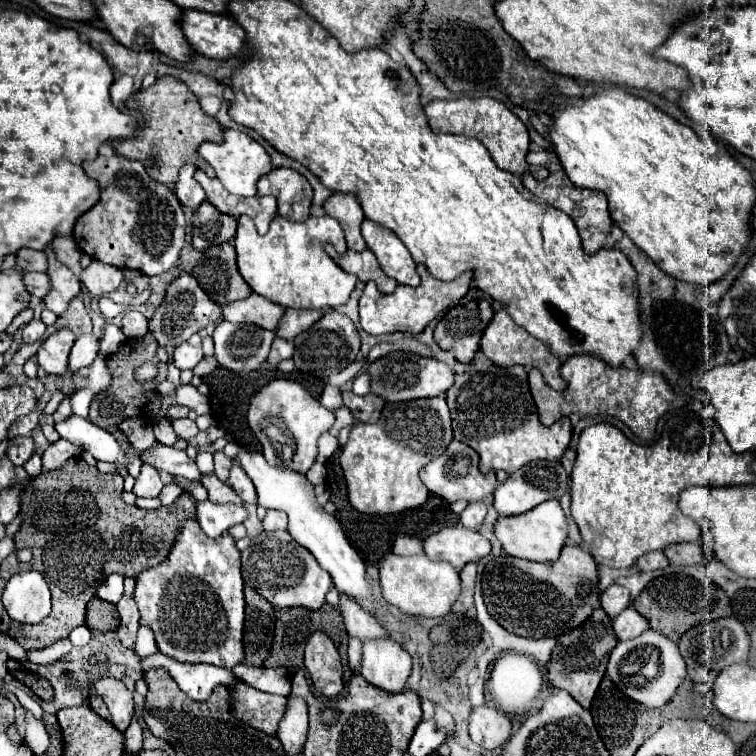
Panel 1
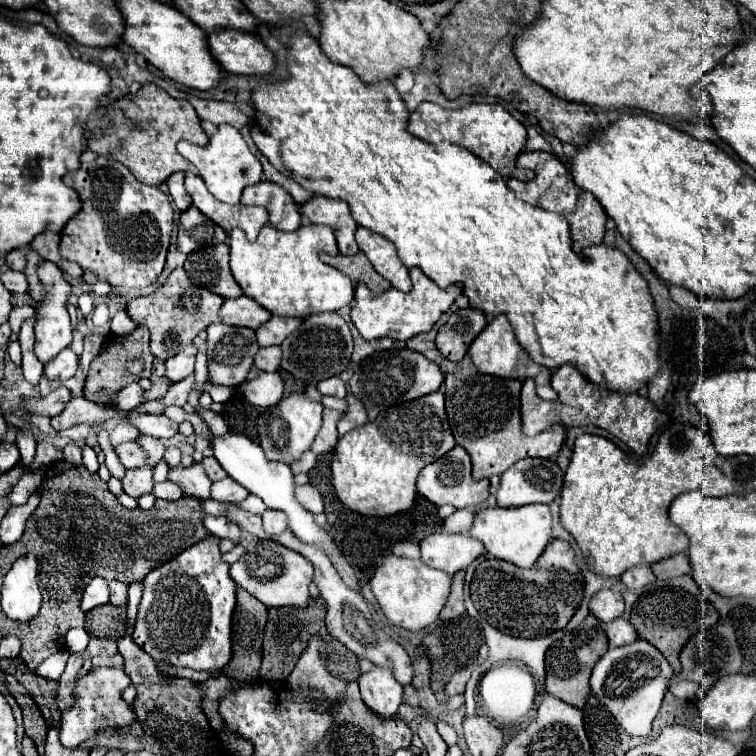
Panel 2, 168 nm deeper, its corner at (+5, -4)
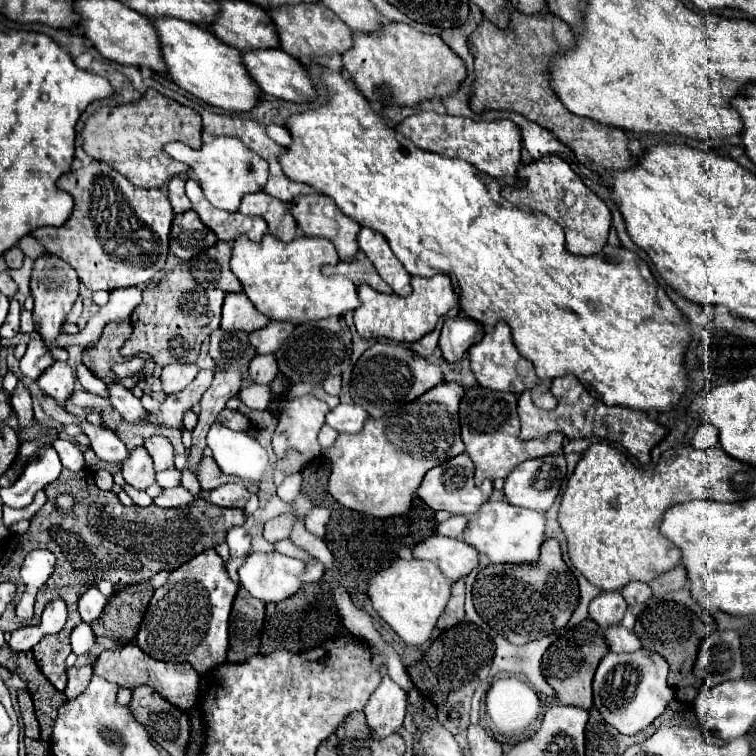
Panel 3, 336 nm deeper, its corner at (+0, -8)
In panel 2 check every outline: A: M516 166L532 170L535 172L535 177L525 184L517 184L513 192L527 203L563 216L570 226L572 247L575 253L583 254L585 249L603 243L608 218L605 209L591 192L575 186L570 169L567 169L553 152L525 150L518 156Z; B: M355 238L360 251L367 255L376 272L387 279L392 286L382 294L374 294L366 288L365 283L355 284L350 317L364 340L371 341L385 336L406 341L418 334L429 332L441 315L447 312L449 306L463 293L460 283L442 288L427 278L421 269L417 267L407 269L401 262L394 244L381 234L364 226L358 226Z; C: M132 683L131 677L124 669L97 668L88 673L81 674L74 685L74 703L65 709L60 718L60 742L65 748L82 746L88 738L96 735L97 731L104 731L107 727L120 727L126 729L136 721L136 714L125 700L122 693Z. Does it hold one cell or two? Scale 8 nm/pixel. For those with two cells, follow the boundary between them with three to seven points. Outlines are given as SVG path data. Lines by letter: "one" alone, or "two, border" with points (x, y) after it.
A: one
B: two, border (410, 269), (408, 273), (412, 287), (406, 292), (392, 287)
C: one

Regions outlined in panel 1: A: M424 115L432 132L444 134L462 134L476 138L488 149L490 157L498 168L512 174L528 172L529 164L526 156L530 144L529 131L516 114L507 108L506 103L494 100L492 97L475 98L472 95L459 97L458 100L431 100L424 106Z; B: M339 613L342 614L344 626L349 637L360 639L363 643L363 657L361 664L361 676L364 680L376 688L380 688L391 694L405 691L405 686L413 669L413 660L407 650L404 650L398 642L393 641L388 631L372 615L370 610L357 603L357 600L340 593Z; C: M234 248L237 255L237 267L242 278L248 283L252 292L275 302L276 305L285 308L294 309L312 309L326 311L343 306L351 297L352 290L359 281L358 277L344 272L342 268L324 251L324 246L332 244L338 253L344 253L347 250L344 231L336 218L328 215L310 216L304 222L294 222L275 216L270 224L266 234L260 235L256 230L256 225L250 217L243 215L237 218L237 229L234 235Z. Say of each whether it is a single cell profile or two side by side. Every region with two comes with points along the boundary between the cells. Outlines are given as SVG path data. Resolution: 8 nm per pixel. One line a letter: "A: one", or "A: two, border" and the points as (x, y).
A: one
B: two, border (389, 636), (367, 639), (362, 642)
C: one

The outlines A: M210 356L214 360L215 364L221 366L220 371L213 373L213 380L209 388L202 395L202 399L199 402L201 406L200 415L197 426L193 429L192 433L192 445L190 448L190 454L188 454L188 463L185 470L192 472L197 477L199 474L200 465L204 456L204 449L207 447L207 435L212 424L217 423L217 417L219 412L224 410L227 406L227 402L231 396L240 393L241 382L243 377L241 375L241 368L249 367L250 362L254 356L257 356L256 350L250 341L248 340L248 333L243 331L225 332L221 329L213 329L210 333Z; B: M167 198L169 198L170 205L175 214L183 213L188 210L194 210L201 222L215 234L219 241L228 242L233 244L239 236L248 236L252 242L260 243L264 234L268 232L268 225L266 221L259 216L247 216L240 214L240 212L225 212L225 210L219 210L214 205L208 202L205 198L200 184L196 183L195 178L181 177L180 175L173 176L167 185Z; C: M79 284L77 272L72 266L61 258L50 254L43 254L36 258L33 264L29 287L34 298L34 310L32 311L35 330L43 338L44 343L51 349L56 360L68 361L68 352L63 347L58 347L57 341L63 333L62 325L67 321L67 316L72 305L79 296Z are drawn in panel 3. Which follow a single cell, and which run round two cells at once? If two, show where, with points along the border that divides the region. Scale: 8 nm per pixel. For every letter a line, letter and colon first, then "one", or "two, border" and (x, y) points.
A: one
B: two, border (186, 178), (184, 180), (184, 192), (191, 204), (191, 208)
C: one

